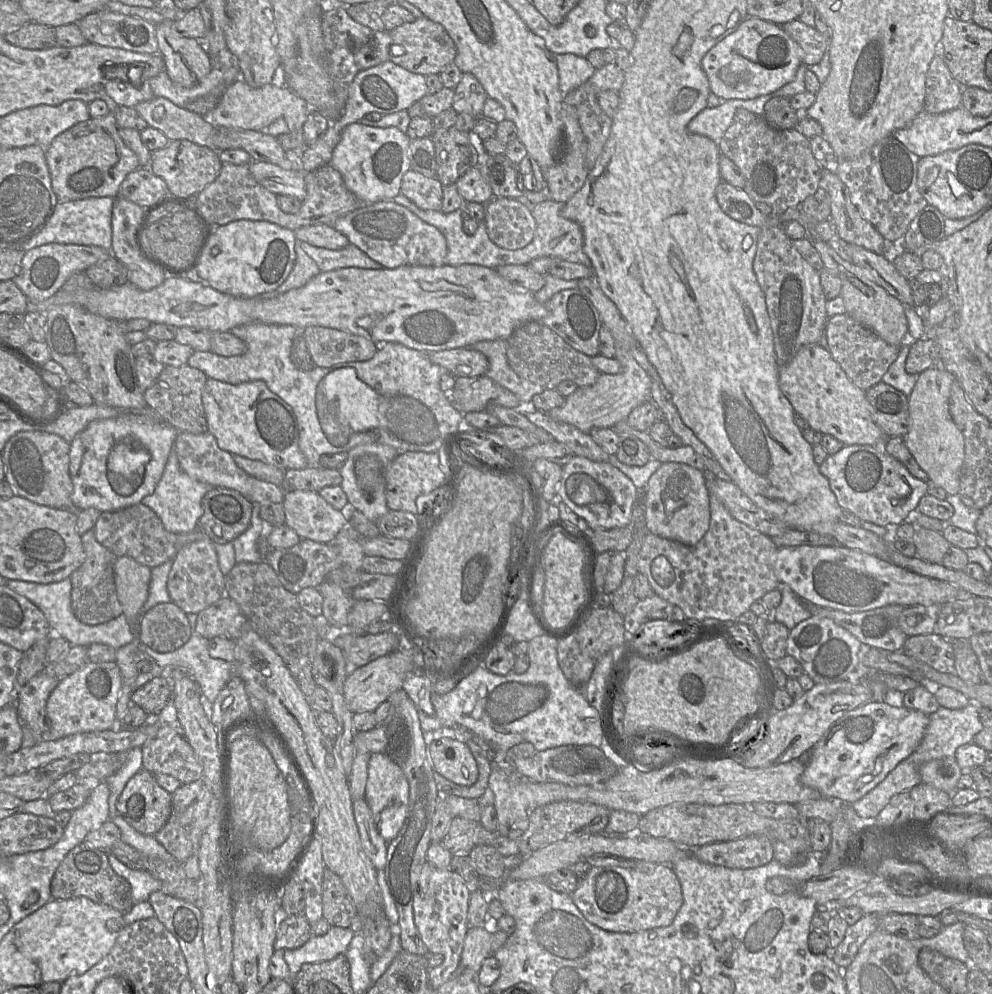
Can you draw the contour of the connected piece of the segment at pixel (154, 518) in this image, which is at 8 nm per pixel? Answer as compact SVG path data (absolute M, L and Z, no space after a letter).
M141 503L117 511L101 512L94 530L97 540L115 558L127 556L151 569L172 561L176 553L185 545L207 538L200 529L185 533L167 531L155 512Z

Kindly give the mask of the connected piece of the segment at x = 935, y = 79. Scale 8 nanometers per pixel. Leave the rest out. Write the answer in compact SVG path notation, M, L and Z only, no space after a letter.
M935 56L926 74L924 111L942 114L962 107L962 90L944 58Z

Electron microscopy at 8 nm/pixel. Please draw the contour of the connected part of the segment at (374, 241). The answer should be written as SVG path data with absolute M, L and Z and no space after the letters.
M393 200L362 204L339 217L333 228L344 234L350 244L361 249L383 268L393 269L402 265L442 266L447 255L445 236L435 226L424 222Z

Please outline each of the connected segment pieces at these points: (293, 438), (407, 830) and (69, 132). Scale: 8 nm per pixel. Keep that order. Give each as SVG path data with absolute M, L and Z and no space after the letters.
M208 378L202 391L202 403L207 420L207 431L216 439L218 446L232 455L258 460L282 470L303 469L308 462L299 448L299 430L293 409L278 395L269 390L261 380L232 385Z
M403 689L392 693L387 700L391 704L391 720L386 726L388 744L385 753L402 769L408 781L409 802L407 816L401 830L387 844L387 857L383 872L399 914L401 950L428 958L429 951L422 942L414 922L413 895L421 869L427 862L427 850L431 843L431 824L437 804L438 790L427 756L427 744L415 704Z
M113 112L89 118L57 135L45 149L52 189L59 201L118 196L125 177L140 167L138 157L118 134Z

